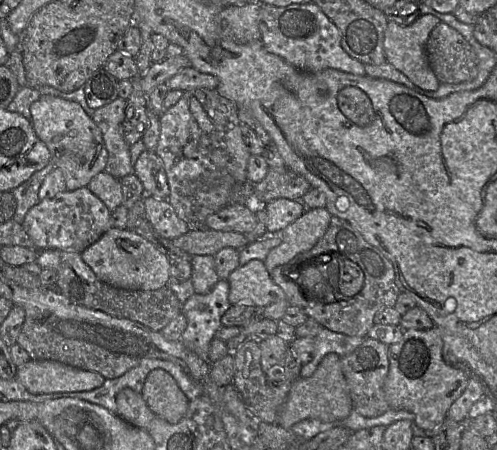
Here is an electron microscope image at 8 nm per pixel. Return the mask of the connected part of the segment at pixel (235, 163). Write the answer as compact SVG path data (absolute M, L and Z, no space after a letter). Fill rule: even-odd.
M199 88L184 91L179 101L159 116L160 135L155 154L164 164L169 185L168 202L177 216L186 223L189 230L206 229L206 219L229 203L229 196L237 184L248 181L247 166L251 153L244 142L238 108L235 103L223 97L217 89ZM196 97L214 124L210 133L203 132L189 109L189 100Z

